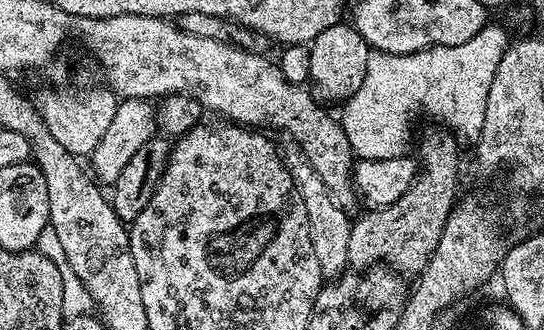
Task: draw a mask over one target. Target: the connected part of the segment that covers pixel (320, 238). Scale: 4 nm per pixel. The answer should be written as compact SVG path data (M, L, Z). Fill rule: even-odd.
M288 144L288 147L283 147L282 157L288 166L288 171L292 173L292 179L296 182L296 192L304 206L304 216L308 219L310 228L310 244L314 244L314 256L318 259L321 279L335 280L349 269L350 228L353 219L349 211L334 204L330 192L326 192L326 184L322 184L322 176L314 172L310 160L306 160L299 146Z

